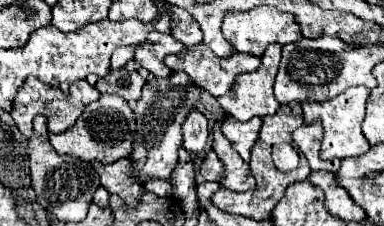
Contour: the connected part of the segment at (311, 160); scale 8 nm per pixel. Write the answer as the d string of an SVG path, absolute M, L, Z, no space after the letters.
M310 124L310 126L302 126L294 132L294 142L298 144L298 148L304 152L310 168L314 172L324 170L324 172L338 172L340 168L340 160L322 160L318 156L320 150L320 140L322 140L322 124Z

